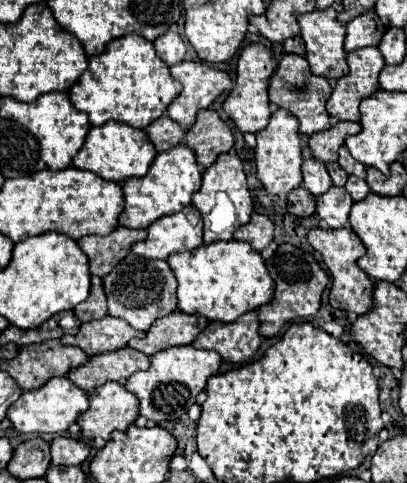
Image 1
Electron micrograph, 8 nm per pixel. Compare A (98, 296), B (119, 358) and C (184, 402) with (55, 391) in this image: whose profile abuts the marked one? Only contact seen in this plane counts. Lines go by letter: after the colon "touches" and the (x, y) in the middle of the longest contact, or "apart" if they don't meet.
A: apart
B: touches (76, 385)
C: apart

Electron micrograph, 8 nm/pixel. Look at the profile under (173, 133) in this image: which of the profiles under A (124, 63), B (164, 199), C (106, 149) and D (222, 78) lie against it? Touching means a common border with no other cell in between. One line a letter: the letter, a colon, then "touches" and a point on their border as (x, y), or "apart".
A: touches (155, 119)
B: touches (170, 147)
C: touches (150, 140)
D: touches (175, 121)

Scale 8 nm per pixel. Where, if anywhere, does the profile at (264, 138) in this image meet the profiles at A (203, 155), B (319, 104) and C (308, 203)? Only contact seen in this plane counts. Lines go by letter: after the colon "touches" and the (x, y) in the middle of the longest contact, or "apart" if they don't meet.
A: apart
B: touches (293, 115)
C: touches (292, 189)

